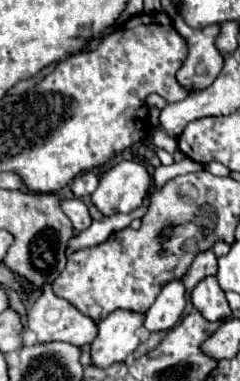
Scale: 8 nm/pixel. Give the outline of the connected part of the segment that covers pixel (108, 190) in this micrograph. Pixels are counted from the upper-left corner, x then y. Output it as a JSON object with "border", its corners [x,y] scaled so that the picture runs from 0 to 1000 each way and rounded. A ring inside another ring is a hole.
{"border":[[[513,420],[421,462],[379,530],[429,567],[488,556],[546,556],[588,541],[604,509],[629,499],[629,462],[604,436],[563,420]]]}

